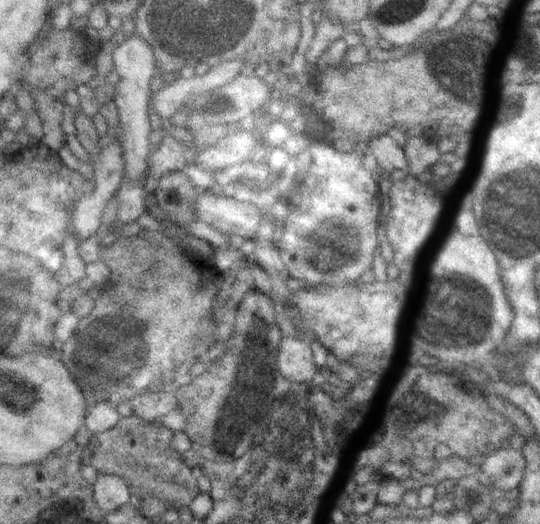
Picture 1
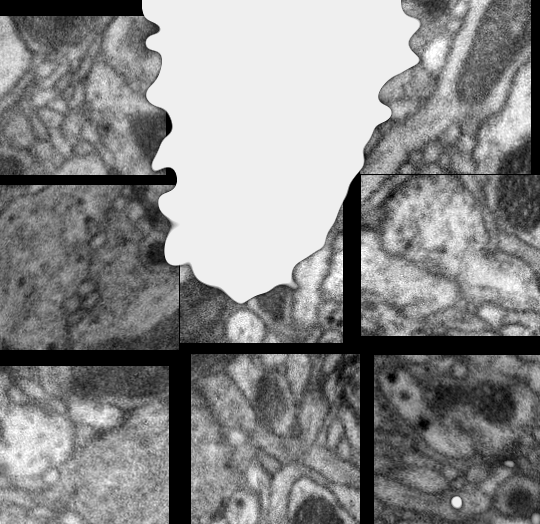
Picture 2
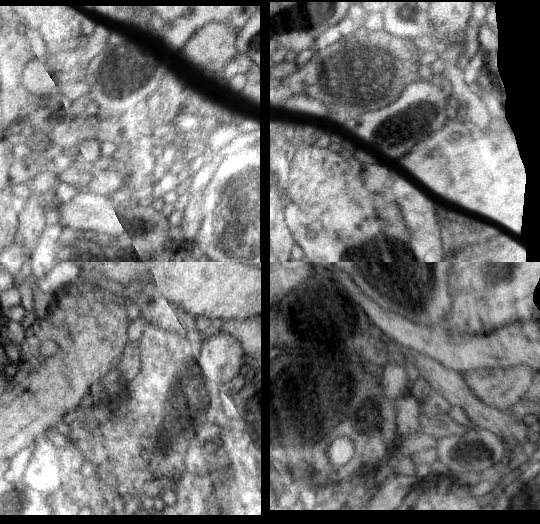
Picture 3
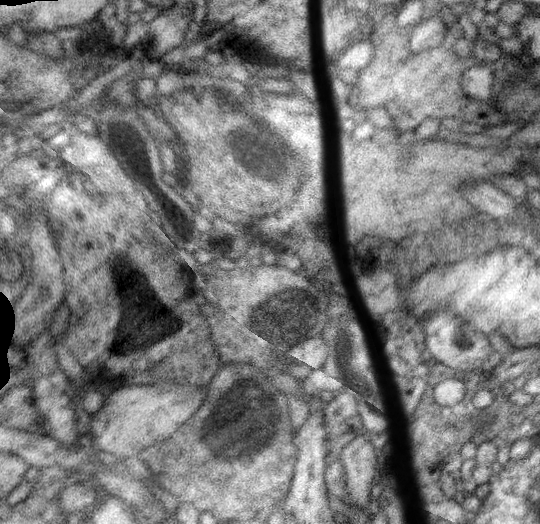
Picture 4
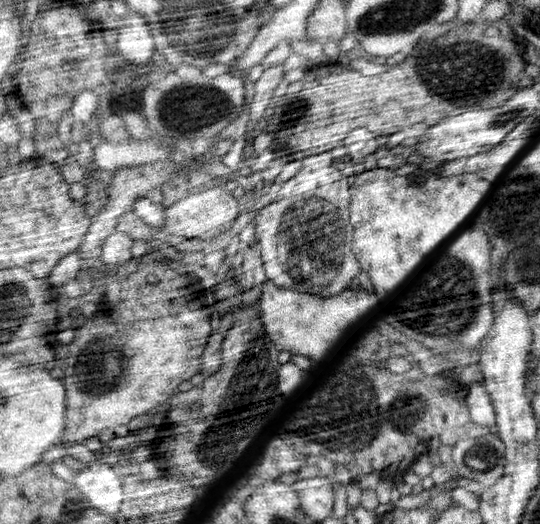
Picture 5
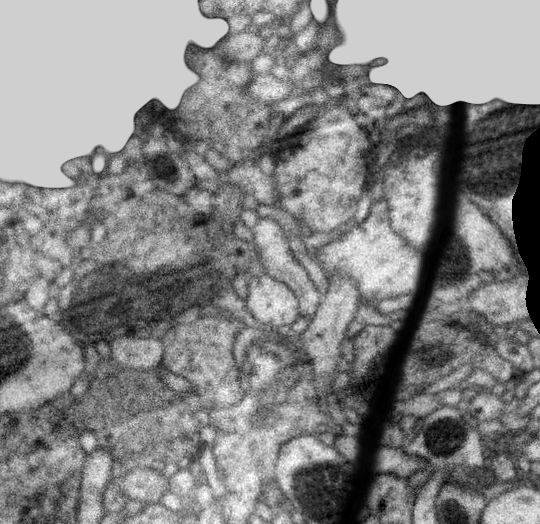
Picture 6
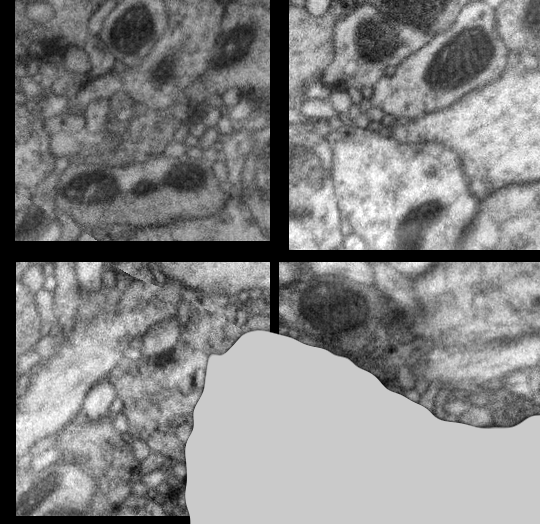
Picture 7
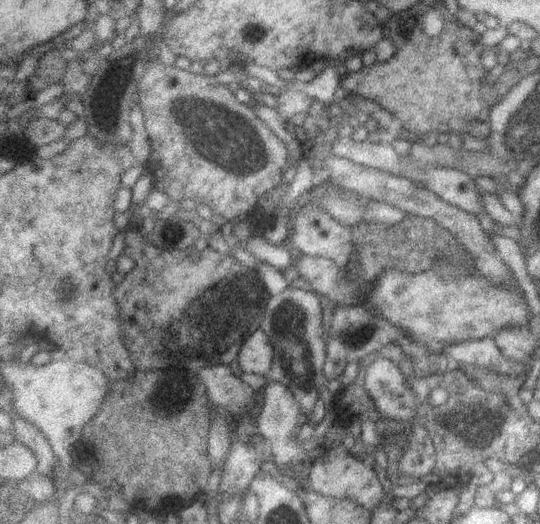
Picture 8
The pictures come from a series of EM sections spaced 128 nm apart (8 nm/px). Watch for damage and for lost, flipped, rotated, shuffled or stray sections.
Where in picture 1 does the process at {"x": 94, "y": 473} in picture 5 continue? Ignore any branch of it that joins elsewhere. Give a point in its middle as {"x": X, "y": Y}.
{"x": 113, "y": 492}

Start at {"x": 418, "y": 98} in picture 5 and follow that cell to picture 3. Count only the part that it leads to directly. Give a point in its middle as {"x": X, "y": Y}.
{"x": 363, "y": 74}

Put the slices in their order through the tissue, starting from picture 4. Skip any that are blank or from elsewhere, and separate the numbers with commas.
4, 8, 2, 6, 1, 5, 3, 7

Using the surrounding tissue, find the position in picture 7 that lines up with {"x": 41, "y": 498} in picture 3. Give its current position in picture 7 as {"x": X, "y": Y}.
{"x": 98, "y": 466}

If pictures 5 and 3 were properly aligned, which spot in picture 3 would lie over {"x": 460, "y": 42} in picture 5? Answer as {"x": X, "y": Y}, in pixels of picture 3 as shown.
{"x": 355, "y": 46}

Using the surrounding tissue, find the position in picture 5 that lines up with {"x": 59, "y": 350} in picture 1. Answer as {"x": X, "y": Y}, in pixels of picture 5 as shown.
{"x": 61, "y": 361}

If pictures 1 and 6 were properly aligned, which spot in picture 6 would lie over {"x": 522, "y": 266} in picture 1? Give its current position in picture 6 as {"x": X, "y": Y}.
{"x": 494, "y": 209}

